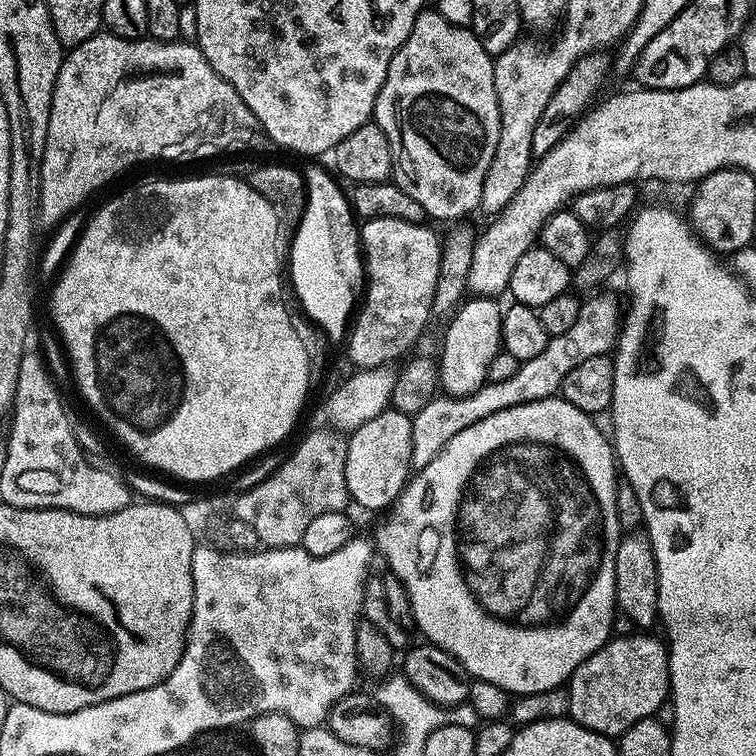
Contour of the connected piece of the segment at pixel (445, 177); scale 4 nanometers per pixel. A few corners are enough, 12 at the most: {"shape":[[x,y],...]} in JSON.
{"shape":[[414,18],[374,123],[425,217],[480,208],[498,146],[494,57]]}

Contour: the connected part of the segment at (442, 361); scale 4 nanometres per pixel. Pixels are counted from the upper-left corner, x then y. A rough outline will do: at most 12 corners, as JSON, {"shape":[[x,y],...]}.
{"shape":[[468,298],[439,345],[439,383],[465,396],[502,350],[502,308]]}

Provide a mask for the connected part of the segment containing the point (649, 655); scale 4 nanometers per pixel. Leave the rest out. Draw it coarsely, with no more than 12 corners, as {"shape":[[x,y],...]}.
{"shape":[[609,639],[567,681],[567,715],[619,738],[669,699],[667,647]]}

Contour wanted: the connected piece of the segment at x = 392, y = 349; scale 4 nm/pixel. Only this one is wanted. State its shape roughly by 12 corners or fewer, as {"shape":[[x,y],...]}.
{"shape":[[427,223],[359,225],[366,291],[346,336],[357,369],[424,335],[442,249]]}

